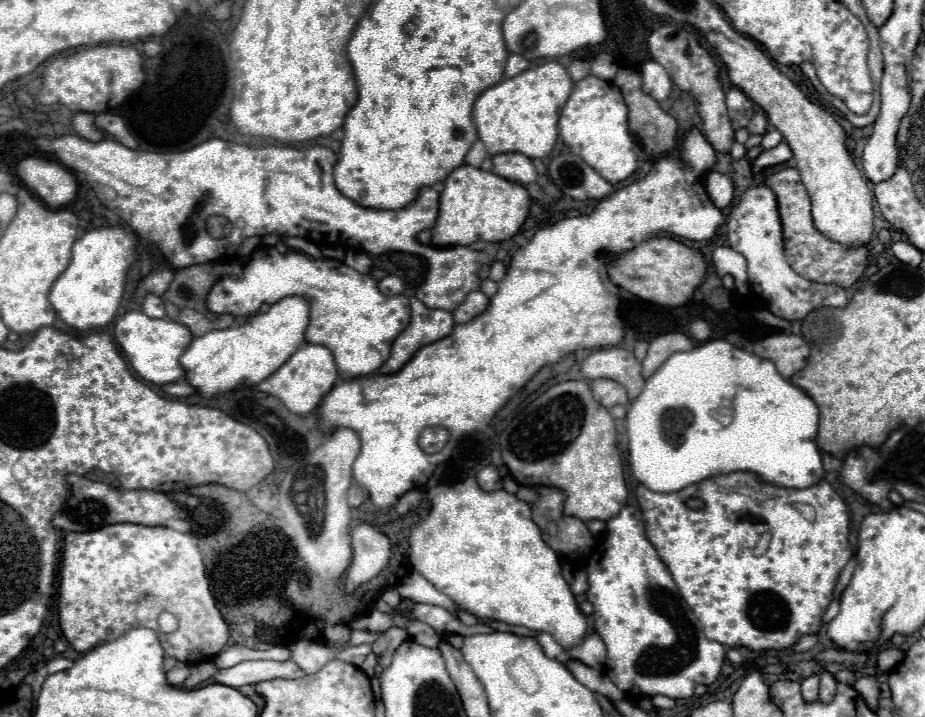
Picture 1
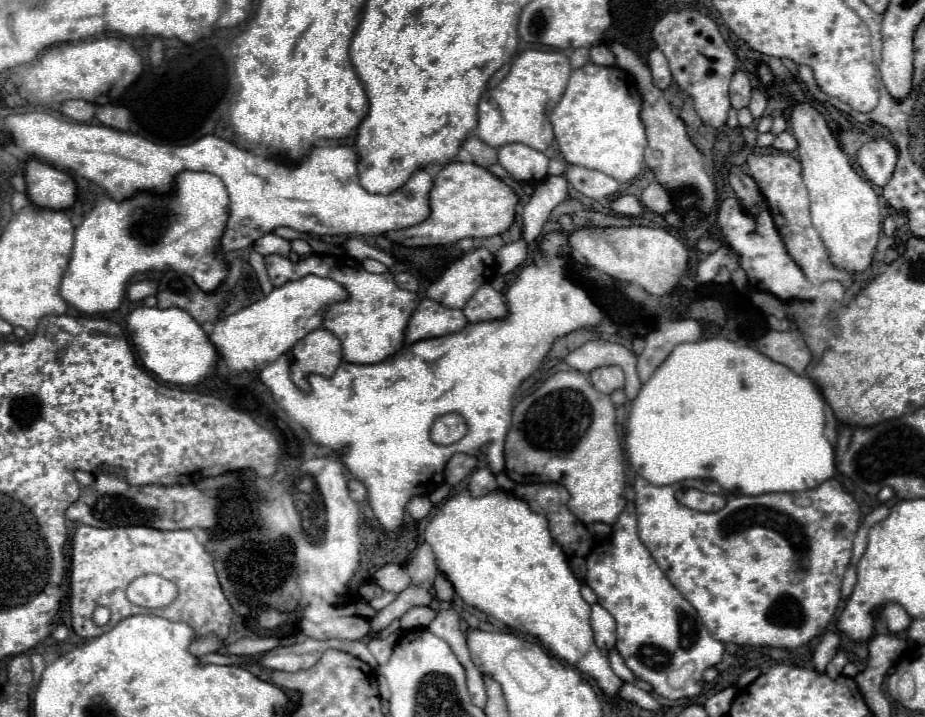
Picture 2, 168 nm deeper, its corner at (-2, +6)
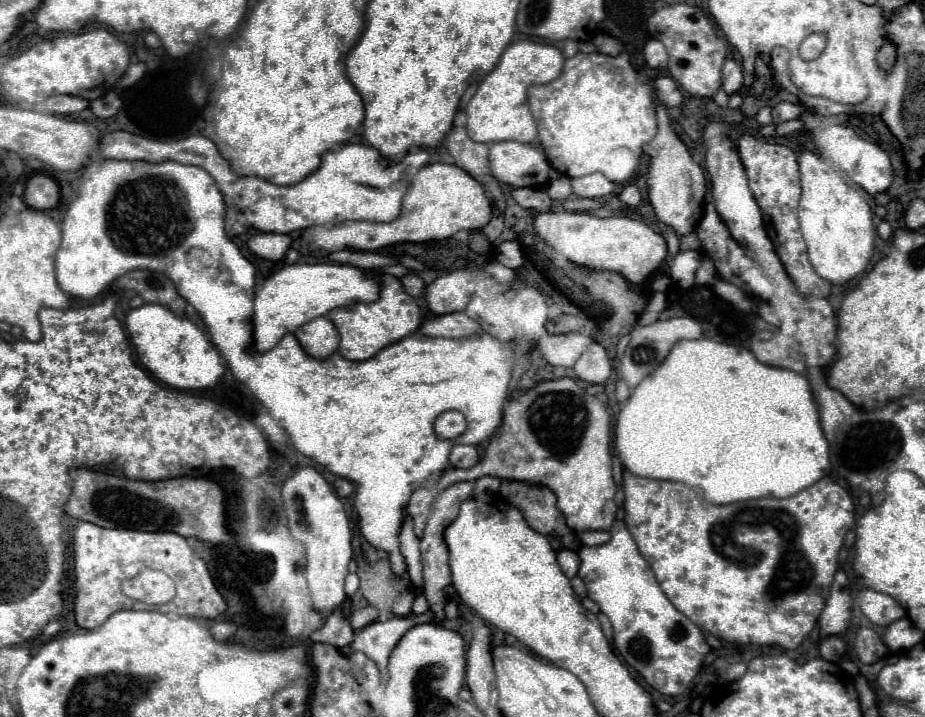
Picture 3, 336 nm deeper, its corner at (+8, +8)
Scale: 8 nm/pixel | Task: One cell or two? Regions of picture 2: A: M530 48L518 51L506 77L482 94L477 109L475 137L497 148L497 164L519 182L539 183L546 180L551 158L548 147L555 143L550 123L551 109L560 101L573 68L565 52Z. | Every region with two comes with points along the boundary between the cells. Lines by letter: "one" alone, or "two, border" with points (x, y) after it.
A: two, border (497, 148), (510, 142), (521, 142), (547, 153)

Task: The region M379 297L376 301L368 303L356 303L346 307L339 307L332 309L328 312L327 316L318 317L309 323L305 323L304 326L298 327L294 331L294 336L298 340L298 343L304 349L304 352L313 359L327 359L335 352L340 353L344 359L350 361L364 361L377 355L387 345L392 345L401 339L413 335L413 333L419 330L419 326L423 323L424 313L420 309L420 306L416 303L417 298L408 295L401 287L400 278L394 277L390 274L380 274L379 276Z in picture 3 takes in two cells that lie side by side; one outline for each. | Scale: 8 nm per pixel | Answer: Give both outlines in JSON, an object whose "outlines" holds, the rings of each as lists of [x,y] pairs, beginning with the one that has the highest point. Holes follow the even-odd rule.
{"outlines":[[[[380,274],[379,285],[379,297],[376,301],[339,307],[327,314],[340,337],[337,353],[340,353],[344,359],[356,362],[370,359],[387,345],[413,335],[423,323],[425,315],[416,303],[417,298],[411,297],[404,291],[400,278],[390,274]]],[[[328,316],[305,323],[293,335],[309,357],[319,360],[327,359],[337,352],[340,341],[339,334]]]]}

